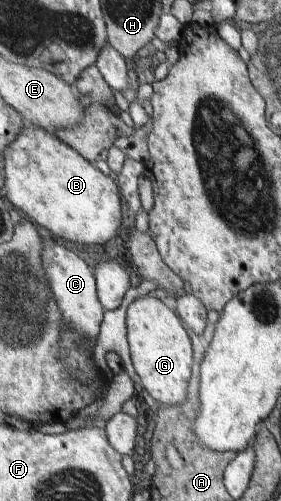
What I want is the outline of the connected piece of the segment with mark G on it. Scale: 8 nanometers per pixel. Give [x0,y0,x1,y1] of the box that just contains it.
[127,295,194,406]

